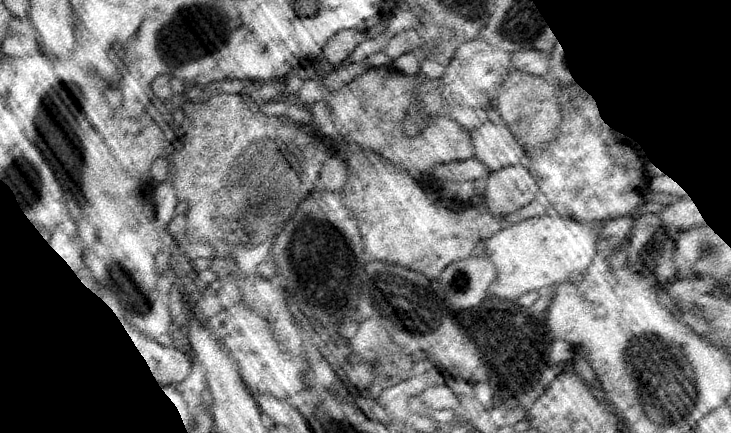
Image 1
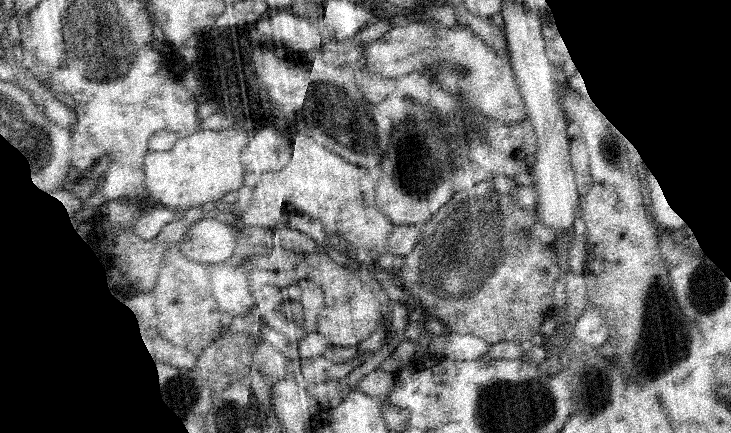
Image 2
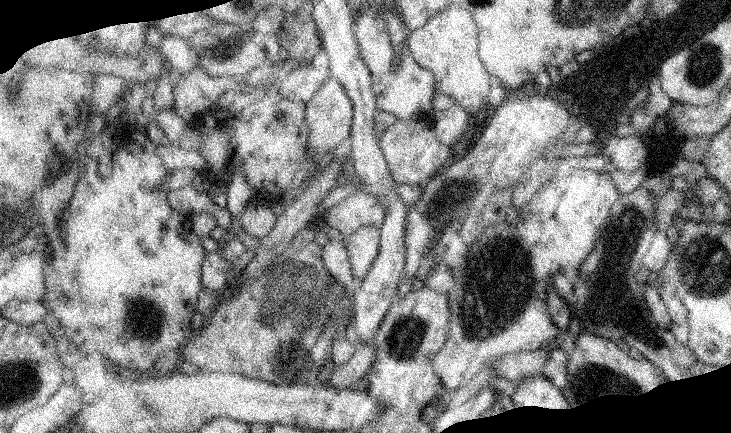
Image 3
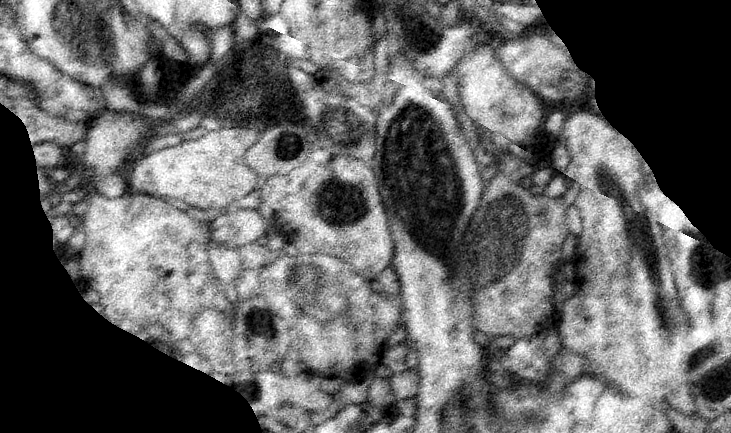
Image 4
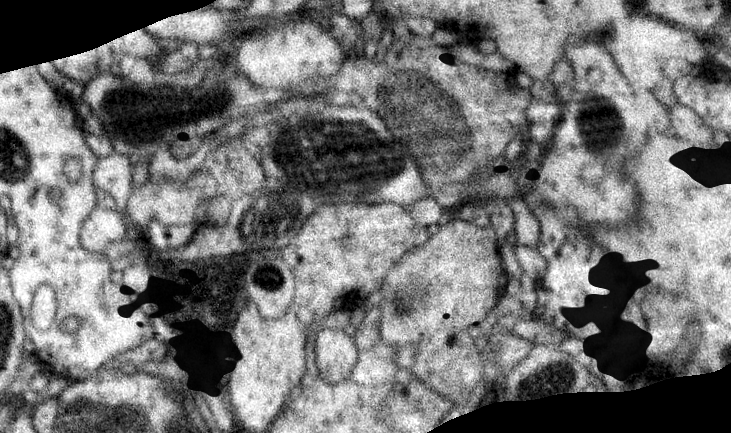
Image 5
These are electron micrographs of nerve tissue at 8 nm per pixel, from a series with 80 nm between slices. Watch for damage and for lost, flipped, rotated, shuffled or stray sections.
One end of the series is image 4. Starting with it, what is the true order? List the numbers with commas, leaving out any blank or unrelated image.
4, 5, 1, 2, 3

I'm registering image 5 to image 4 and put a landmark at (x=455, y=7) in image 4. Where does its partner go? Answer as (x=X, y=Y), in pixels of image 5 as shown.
(x=200, y=62)

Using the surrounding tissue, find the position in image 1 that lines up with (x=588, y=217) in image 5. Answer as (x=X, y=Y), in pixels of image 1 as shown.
(x=282, y=10)

